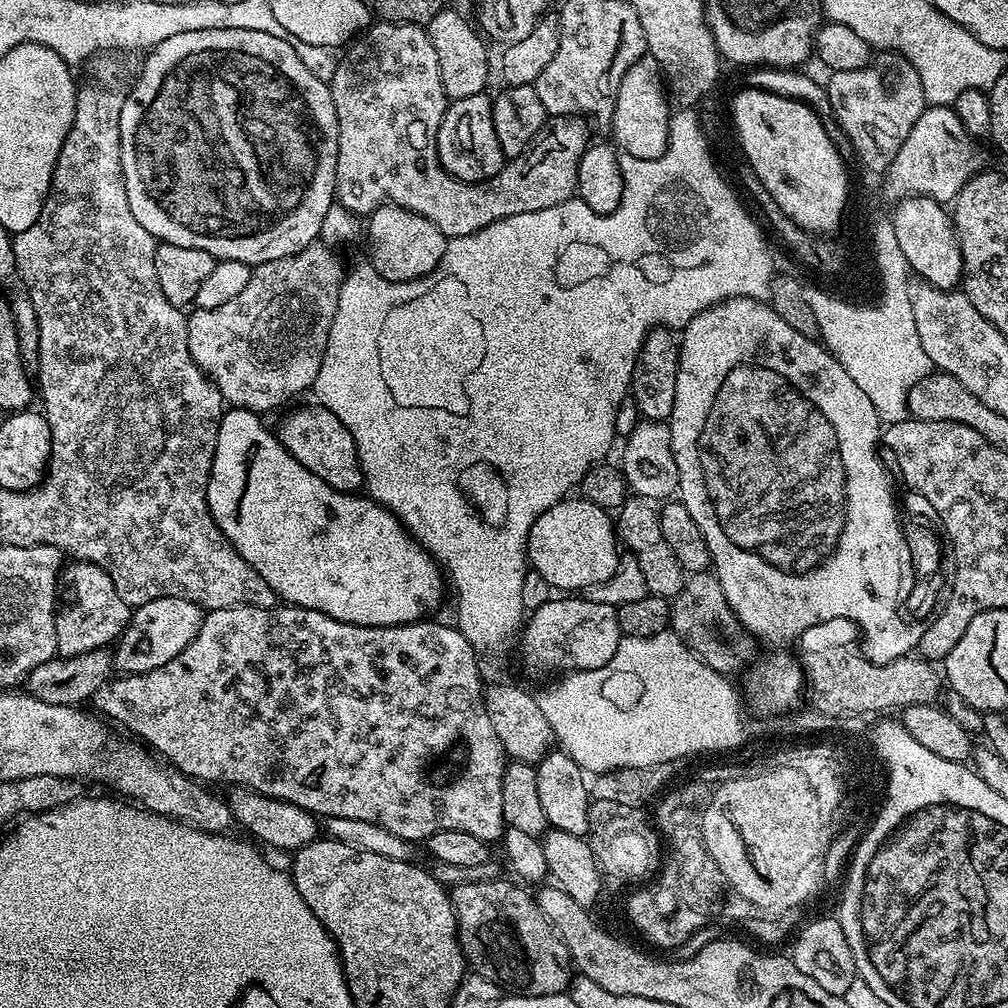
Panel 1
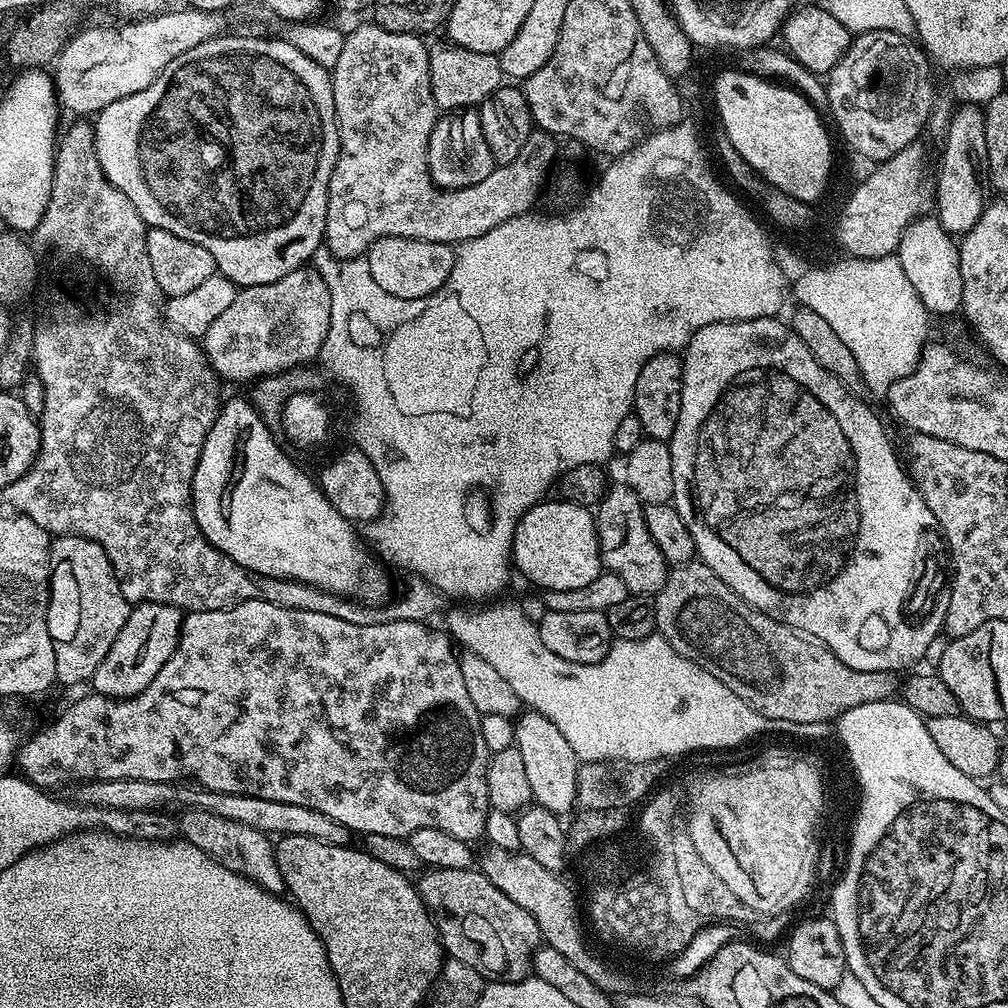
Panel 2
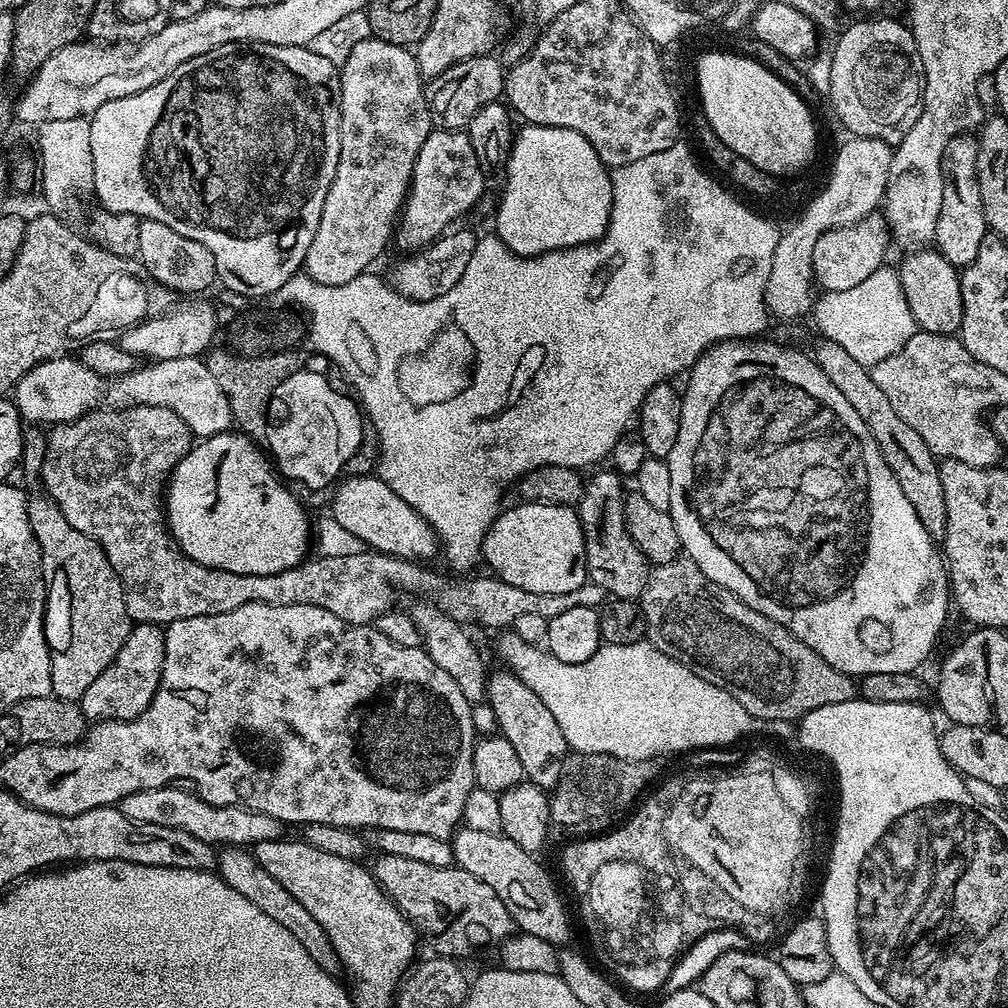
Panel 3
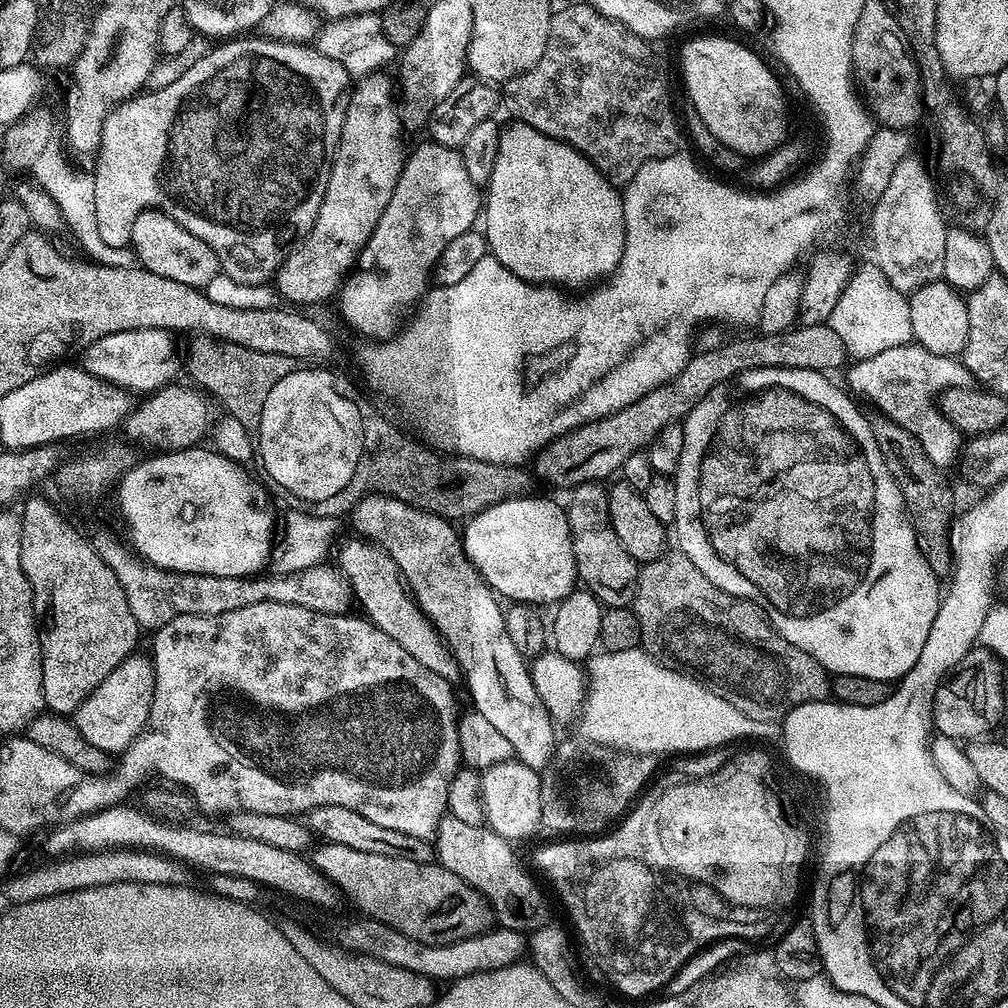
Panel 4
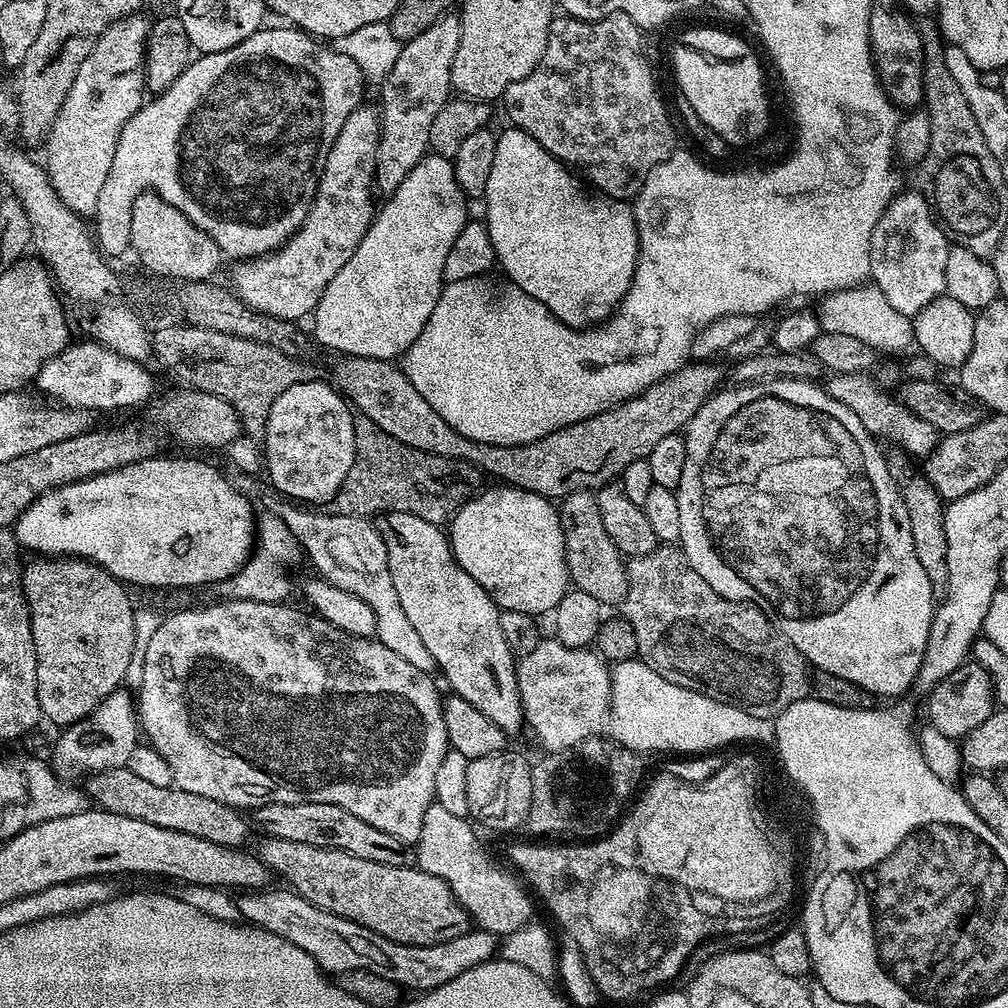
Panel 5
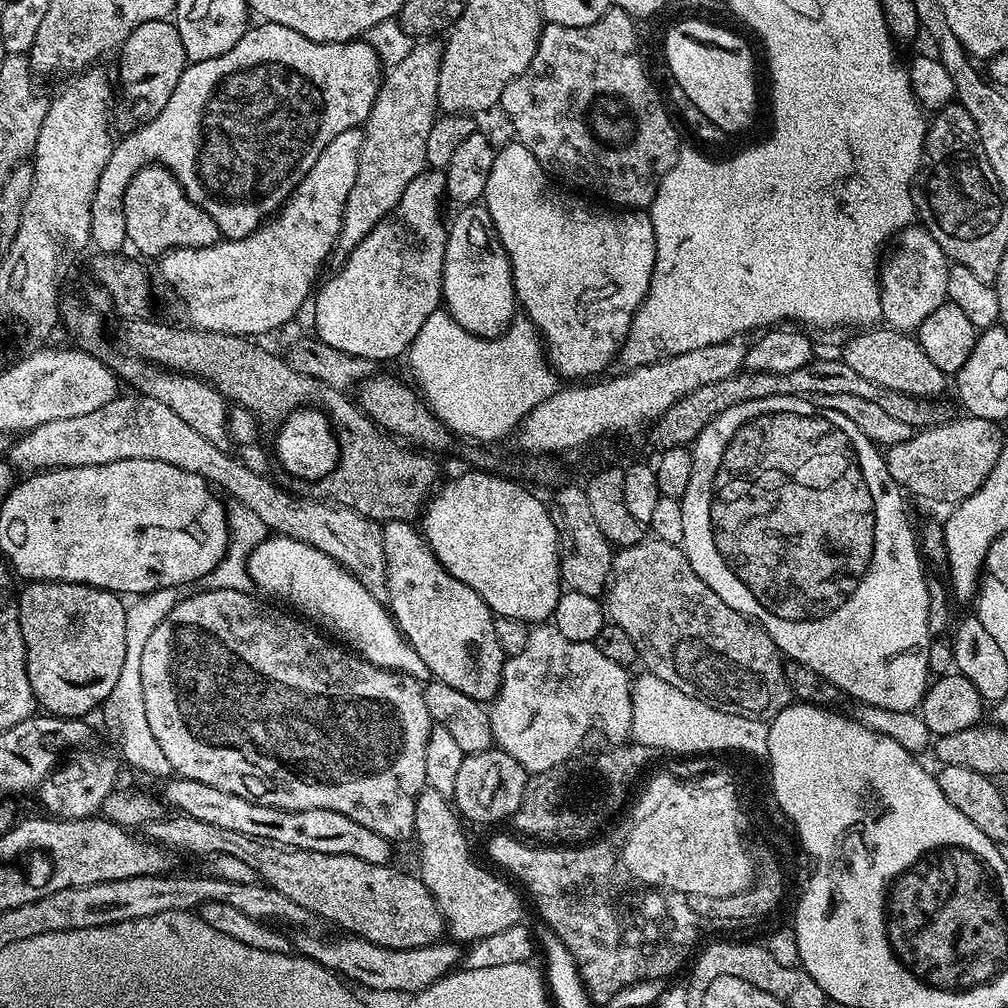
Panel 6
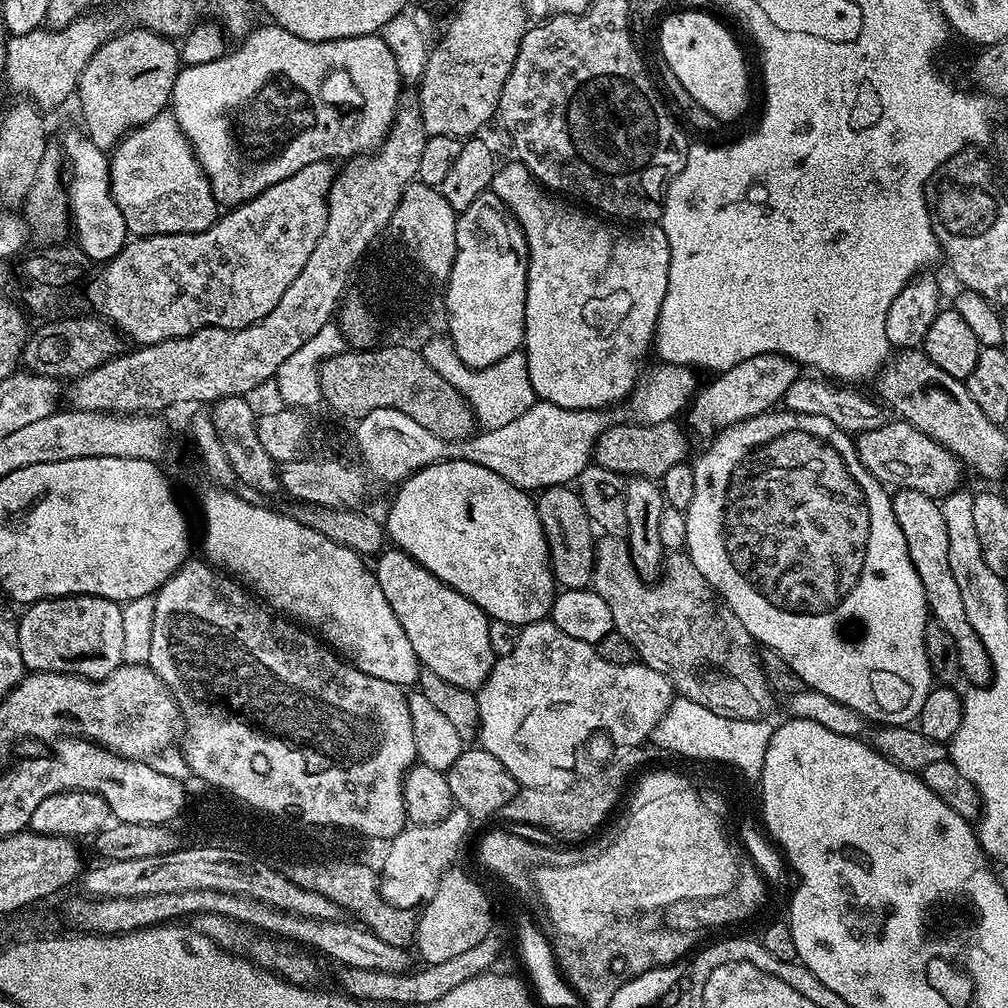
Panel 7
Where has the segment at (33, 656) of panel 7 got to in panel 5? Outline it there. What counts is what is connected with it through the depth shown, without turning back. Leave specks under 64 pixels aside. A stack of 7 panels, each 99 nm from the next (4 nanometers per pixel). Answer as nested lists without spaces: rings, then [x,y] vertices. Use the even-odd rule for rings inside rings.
[[[32,558],[29,564],[27,561],[23,565],[22,579],[24,581],[24,597],[28,603],[30,626],[32,627],[34,638],[38,638],[40,644],[44,644],[44,640],[48,640],[48,694],[42,694],[44,701],[40,703],[41,717],[45,721],[53,720],[54,723],[60,724],[59,726],[77,724],[82,718],[89,716],[108,695],[117,691],[123,685],[120,683],[123,682],[124,675],[130,672],[132,655],[134,654],[134,618],[136,617],[137,609],[135,607],[132,608],[132,600],[128,597],[129,589],[121,581],[117,580],[115,576],[111,576],[105,568],[99,568],[91,560],[83,558]],[[96,600],[98,600],[98,610],[100,612],[86,612],[86,604],[90,602],[90,606],[94,610]]]

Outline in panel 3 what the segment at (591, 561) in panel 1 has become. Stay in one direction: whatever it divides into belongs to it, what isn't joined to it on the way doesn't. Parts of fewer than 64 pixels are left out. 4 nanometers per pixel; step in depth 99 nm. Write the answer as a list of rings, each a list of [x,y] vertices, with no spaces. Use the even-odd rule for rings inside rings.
[[[520,502],[517,505],[517,508],[505,507],[497,515],[495,522],[490,526],[490,530],[484,539],[482,560],[485,565],[488,563],[492,567],[489,569],[491,569],[494,575],[502,582],[510,582],[510,586],[519,586],[521,590],[530,590],[533,594],[570,594],[570,590],[578,590],[582,585],[589,583],[588,567],[586,566],[586,546],[584,545],[579,511],[567,504],[526,504]]]

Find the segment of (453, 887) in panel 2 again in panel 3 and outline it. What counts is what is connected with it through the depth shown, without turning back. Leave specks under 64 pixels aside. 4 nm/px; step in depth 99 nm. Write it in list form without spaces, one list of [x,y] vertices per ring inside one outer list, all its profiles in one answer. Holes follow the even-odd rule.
[[[383,854],[375,857],[376,865],[371,865],[370,871],[382,890],[395,904],[404,911],[404,917],[415,926],[417,933],[433,948],[433,953],[444,958],[461,958],[460,956],[472,956],[483,948],[499,946],[513,935],[514,925],[510,918],[510,910],[502,906],[502,898],[482,882],[482,878],[474,878],[466,870],[458,867],[439,868],[438,866],[426,866],[423,862],[414,862],[410,858],[398,858]]]

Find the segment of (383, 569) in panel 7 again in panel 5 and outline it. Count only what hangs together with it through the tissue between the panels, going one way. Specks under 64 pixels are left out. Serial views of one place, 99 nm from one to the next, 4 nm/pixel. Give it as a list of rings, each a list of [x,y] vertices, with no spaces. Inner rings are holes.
[[[386,512],[375,517],[374,523],[378,534],[382,534],[382,542],[386,542],[386,554],[390,566],[390,578],[394,578],[394,590],[398,594],[398,602],[402,602],[402,610],[406,610],[406,618],[418,630],[418,638],[430,654],[434,654],[439,675],[448,679],[448,684],[455,695],[466,698],[470,706],[478,706],[490,722],[494,722],[505,732],[512,734],[525,727],[524,707],[520,701],[520,691],[516,681],[517,657],[507,645],[506,637],[500,625],[501,609],[497,608],[485,588],[478,586],[466,570],[454,558],[452,541],[445,529],[438,524],[426,522],[426,518],[418,518],[414,514]]]

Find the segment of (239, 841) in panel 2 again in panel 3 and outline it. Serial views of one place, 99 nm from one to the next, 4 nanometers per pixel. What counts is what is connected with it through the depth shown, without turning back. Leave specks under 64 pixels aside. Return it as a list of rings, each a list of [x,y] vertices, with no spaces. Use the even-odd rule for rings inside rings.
[[[228,846],[225,849],[225,852],[221,851],[218,856],[218,875],[230,887],[238,890],[238,894],[242,894],[242,898],[250,898],[250,902],[254,902],[254,906],[258,906],[258,910],[262,910],[264,914],[270,914],[270,918],[274,918],[274,922],[286,926],[286,930],[290,930],[290,934],[294,934],[294,938],[298,938],[298,942],[306,950],[306,954],[310,954],[310,958],[314,958],[314,962],[318,962],[318,966],[322,966],[322,970],[333,974],[339,973],[342,965],[338,954],[334,950],[334,946],[330,946],[330,938],[326,938],[326,930],[322,930],[322,926],[318,926],[317,920],[310,918],[306,906],[302,906],[302,902],[298,902],[298,898],[294,898],[294,894],[290,894],[290,890],[286,890],[286,886],[282,886],[282,882],[270,878],[270,874],[266,874],[266,870],[257,862],[255,855],[247,847]]]

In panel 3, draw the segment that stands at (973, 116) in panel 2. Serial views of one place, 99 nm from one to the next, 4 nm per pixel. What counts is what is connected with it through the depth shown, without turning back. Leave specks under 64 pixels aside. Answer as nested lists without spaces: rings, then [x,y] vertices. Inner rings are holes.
[[[965,134],[955,136],[946,146],[946,154],[942,154],[942,170],[944,171],[944,197],[942,198],[942,210],[938,210],[938,226],[934,241],[935,251],[941,252],[948,262],[962,270],[966,265],[972,264],[974,258],[978,258],[978,246],[982,246],[985,236],[989,235],[986,214],[982,210],[982,194],[978,190],[978,178],[976,167],[978,166],[978,142],[976,136]]]

